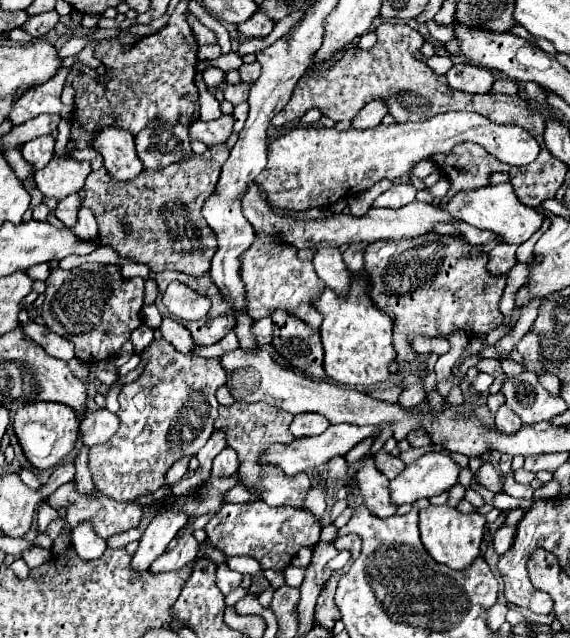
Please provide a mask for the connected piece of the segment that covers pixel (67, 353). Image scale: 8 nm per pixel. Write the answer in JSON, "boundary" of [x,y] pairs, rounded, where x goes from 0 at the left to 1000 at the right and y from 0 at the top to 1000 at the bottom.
{"boundary":[[[44,505],[44,508],[33,508],[33,511],[54,533],[61,533],[68,542],[75,542],[75,549],[86,552],[93,561],[121,567],[132,558],[128,539],[121,533],[100,527],[96,520],[89,520],[82,511],[68,511],[65,505]]]}

